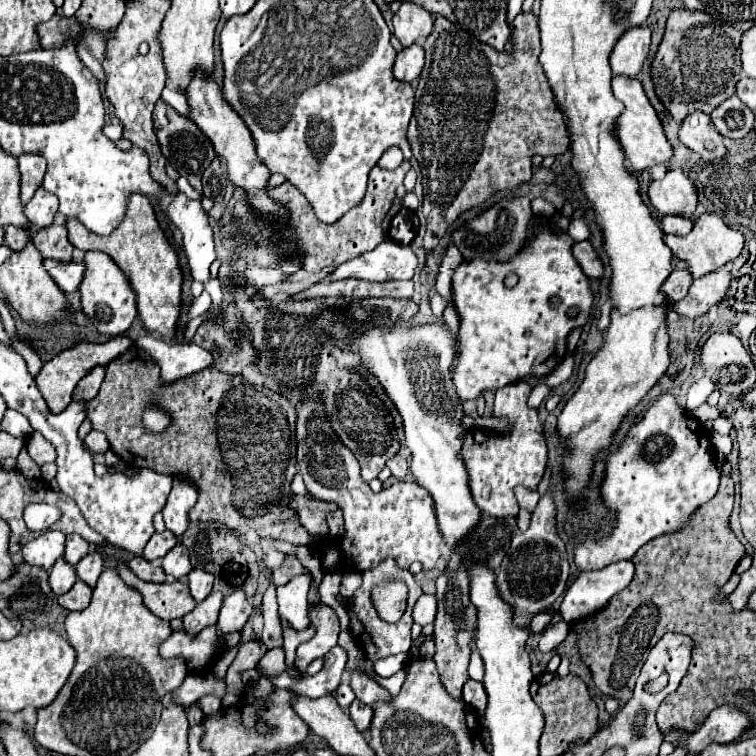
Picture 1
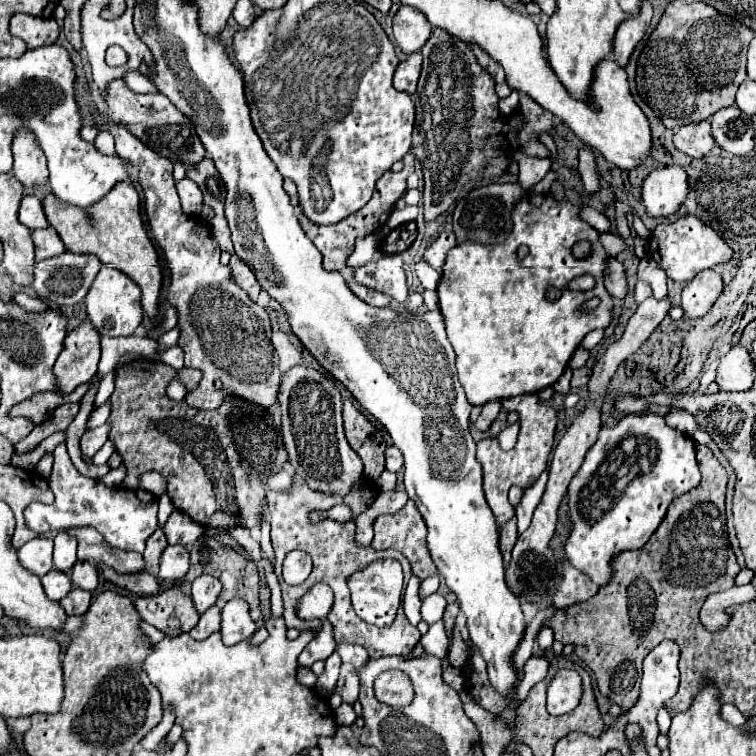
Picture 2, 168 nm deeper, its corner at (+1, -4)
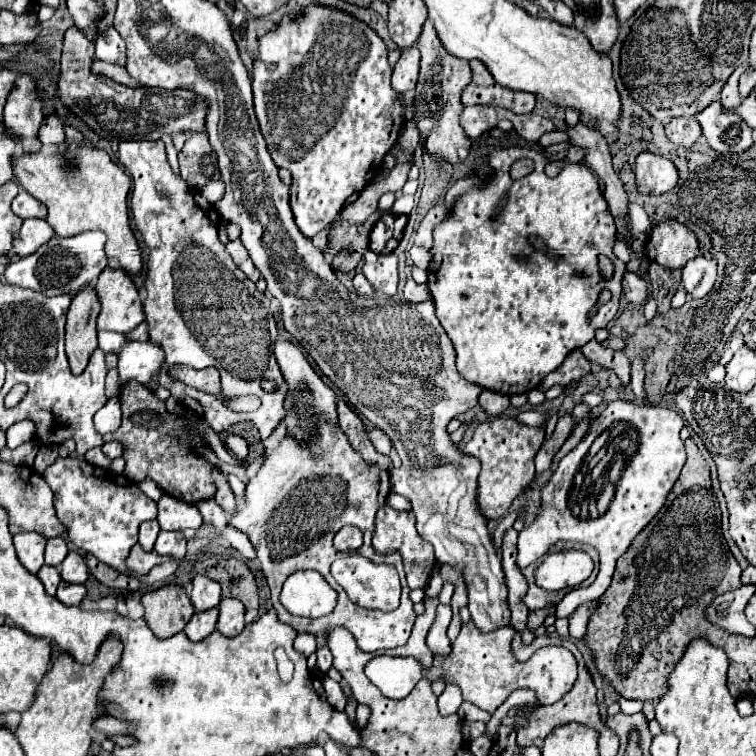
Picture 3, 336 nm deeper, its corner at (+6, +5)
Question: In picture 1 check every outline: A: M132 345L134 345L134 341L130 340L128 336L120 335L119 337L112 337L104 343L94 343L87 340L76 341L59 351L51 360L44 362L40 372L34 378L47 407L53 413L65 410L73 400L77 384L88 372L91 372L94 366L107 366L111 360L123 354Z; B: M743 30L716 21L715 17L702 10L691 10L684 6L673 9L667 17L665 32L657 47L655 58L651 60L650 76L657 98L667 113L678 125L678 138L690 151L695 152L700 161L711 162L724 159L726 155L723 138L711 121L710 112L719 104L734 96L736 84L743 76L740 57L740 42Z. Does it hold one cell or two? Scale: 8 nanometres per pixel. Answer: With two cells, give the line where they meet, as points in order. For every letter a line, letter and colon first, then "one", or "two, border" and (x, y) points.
A: one
B: two, border (709, 115), (699, 109), (694, 109), (677, 124)

